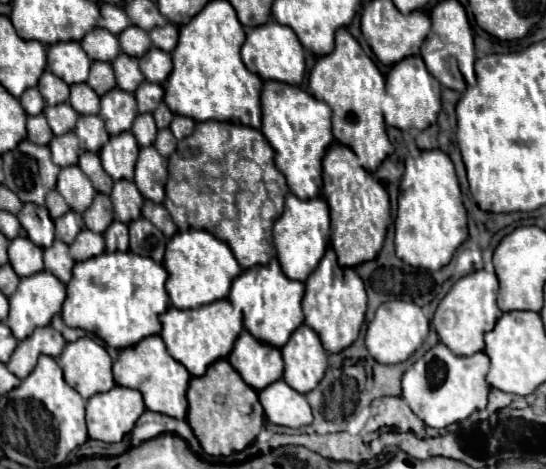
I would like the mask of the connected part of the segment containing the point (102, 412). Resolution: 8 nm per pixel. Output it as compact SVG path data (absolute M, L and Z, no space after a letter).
M114 386L104 394L94 394L86 402L88 436L100 442L120 442L146 410L142 394L124 386Z

